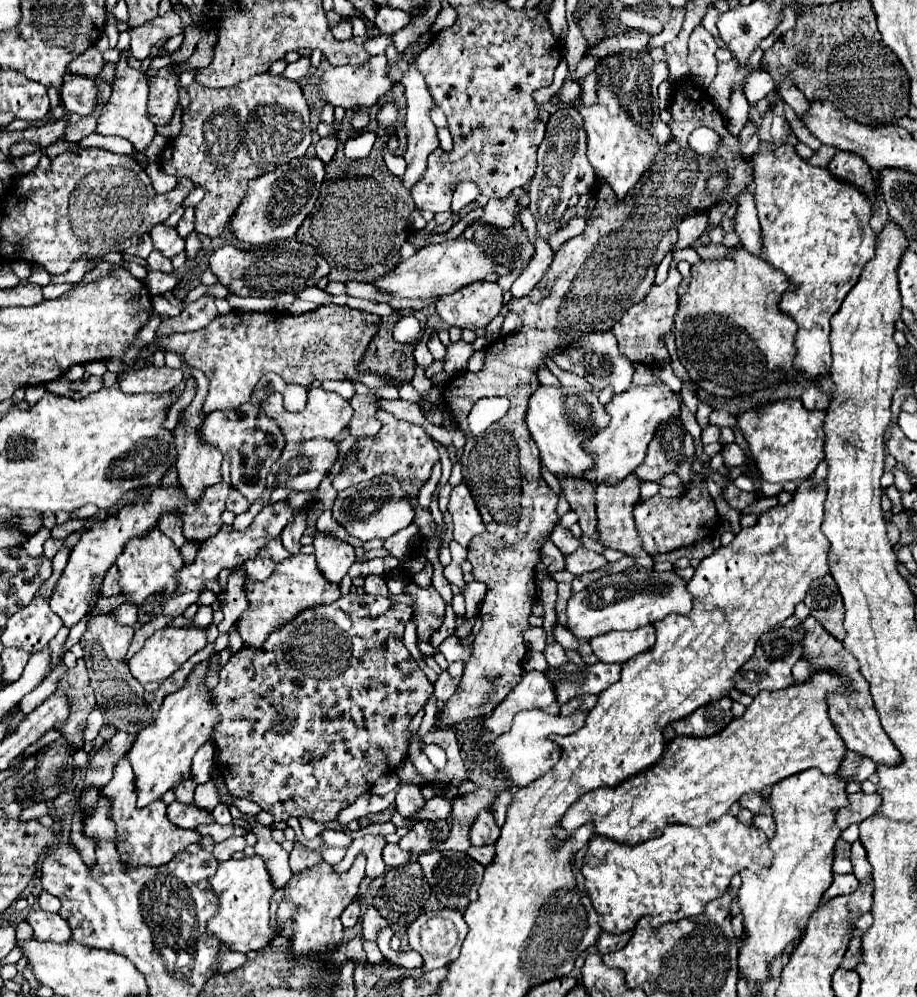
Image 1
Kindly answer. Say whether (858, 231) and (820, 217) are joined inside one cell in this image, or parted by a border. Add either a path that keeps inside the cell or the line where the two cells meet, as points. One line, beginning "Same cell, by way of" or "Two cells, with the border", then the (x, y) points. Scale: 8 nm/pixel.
Same cell, by way of (843, 228)

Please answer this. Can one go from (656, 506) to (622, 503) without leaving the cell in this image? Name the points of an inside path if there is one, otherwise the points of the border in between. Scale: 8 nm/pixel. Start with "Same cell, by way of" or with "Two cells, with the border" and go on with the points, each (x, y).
Two cells, with the border (640, 500), (634, 506), (633, 517), (643, 549), (651, 555)

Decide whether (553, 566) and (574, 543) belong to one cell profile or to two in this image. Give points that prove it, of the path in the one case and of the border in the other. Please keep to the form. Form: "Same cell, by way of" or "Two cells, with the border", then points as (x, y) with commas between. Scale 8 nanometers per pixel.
Two cells, with the border (549, 539), (558, 547), (558, 550), (560, 550), (560, 552), (562, 552), (562, 554), (565, 555)

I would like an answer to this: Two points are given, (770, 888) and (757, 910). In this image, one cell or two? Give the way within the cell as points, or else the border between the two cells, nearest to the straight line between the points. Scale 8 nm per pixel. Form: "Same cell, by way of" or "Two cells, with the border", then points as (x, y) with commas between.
Same cell, by way of (763, 899)

